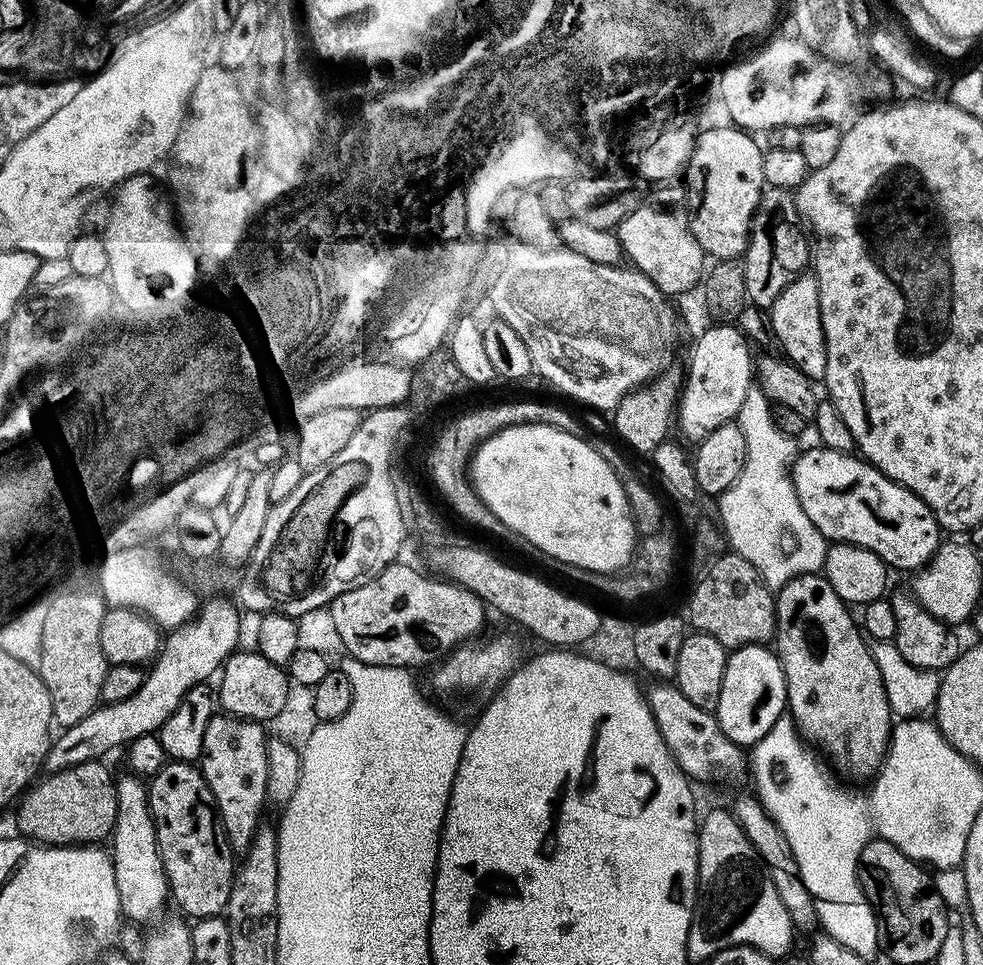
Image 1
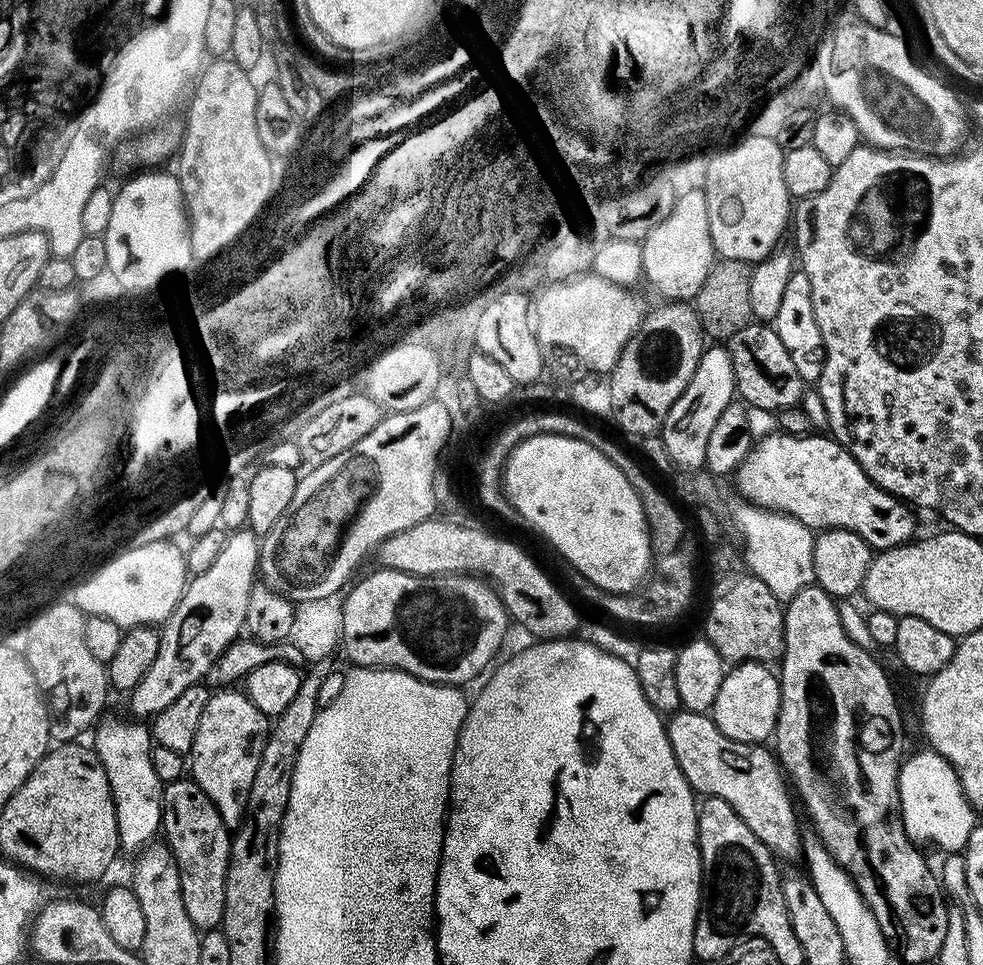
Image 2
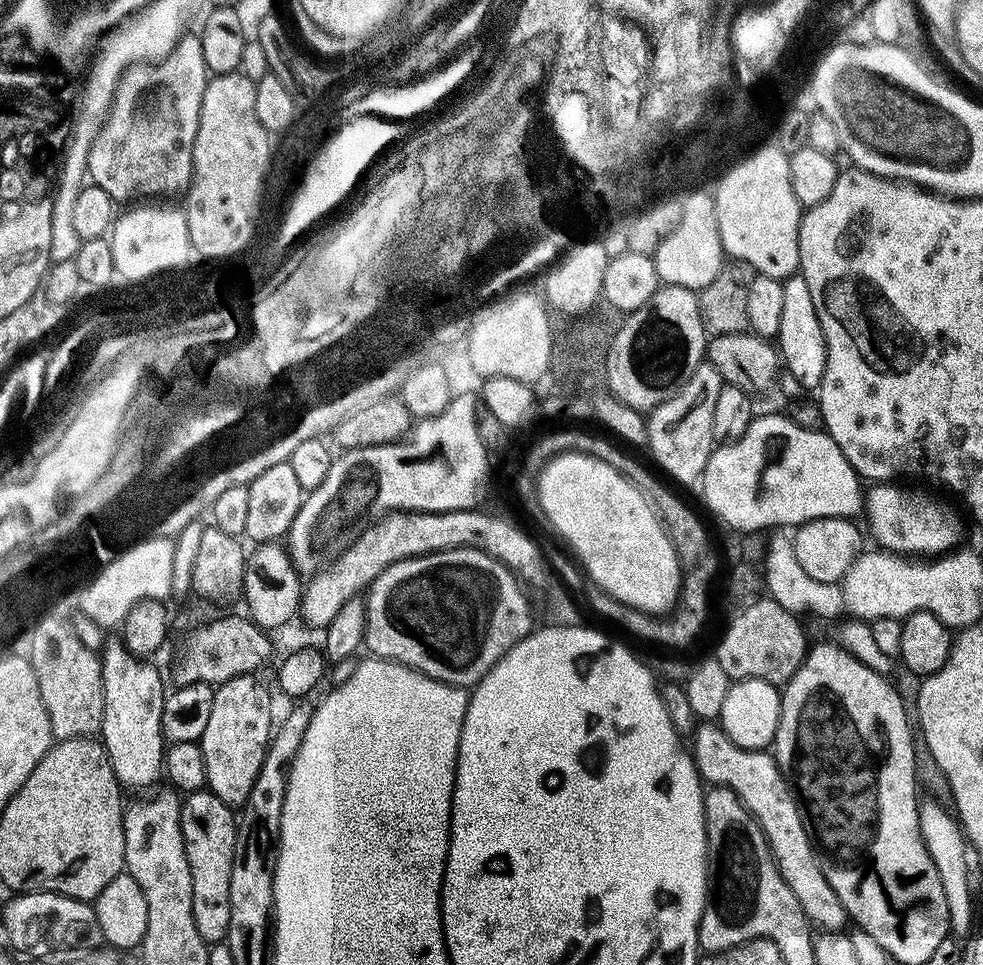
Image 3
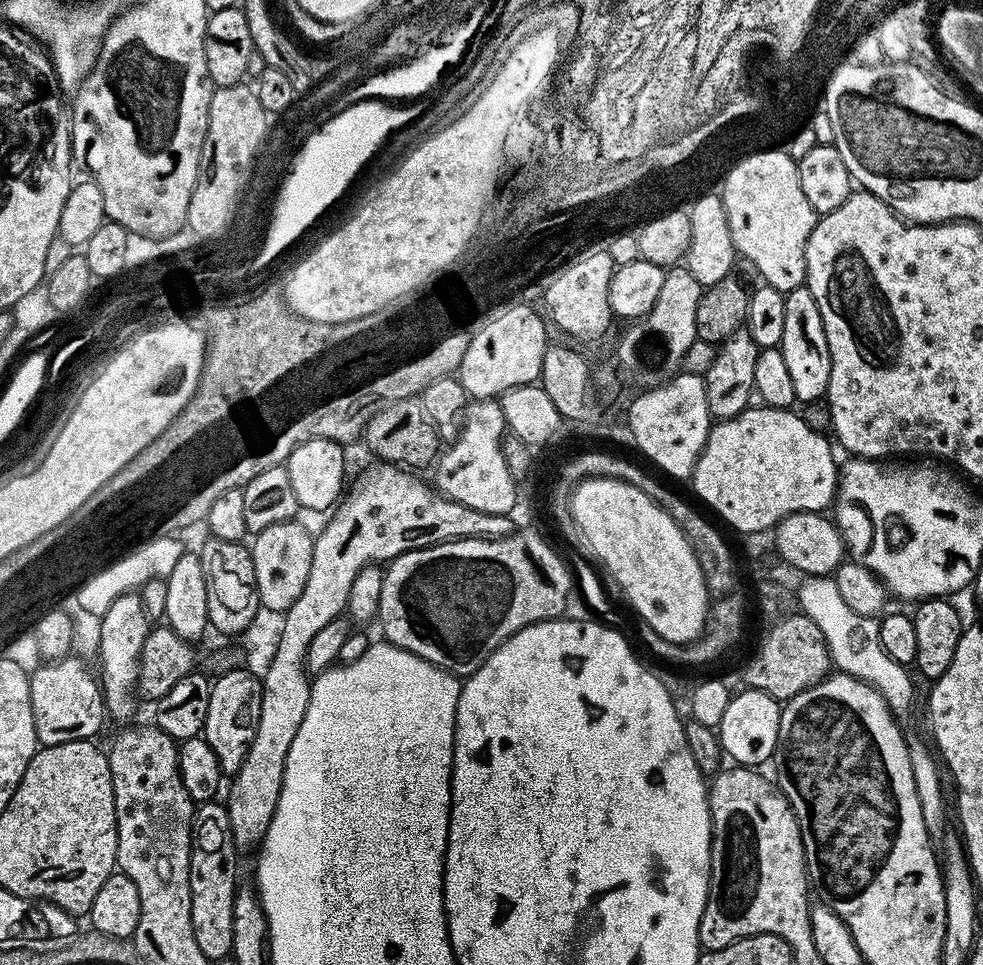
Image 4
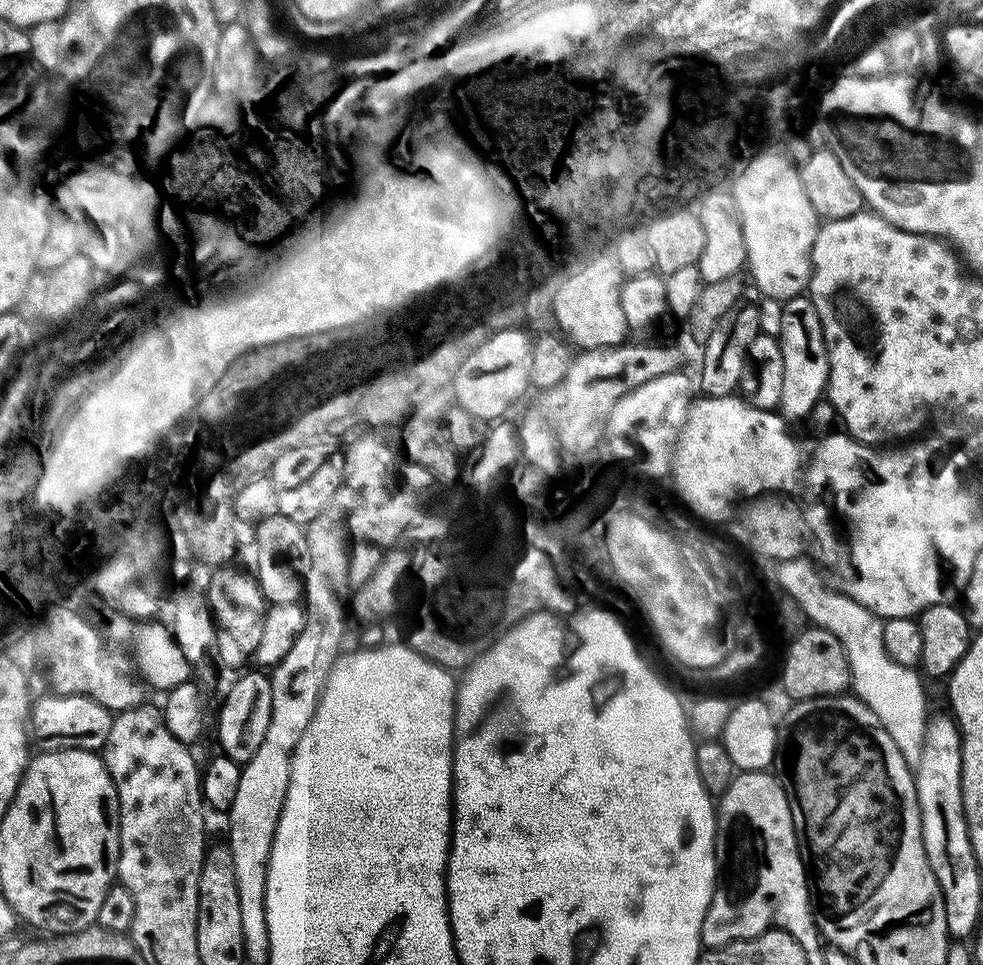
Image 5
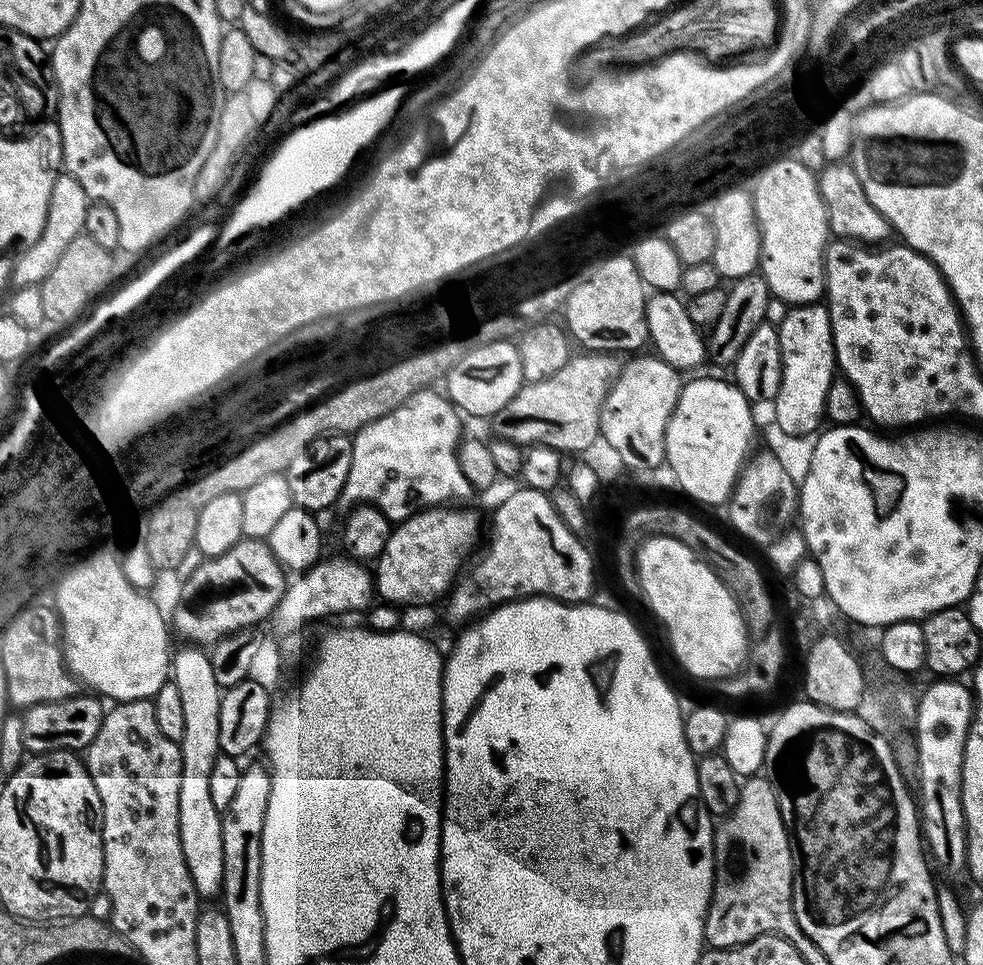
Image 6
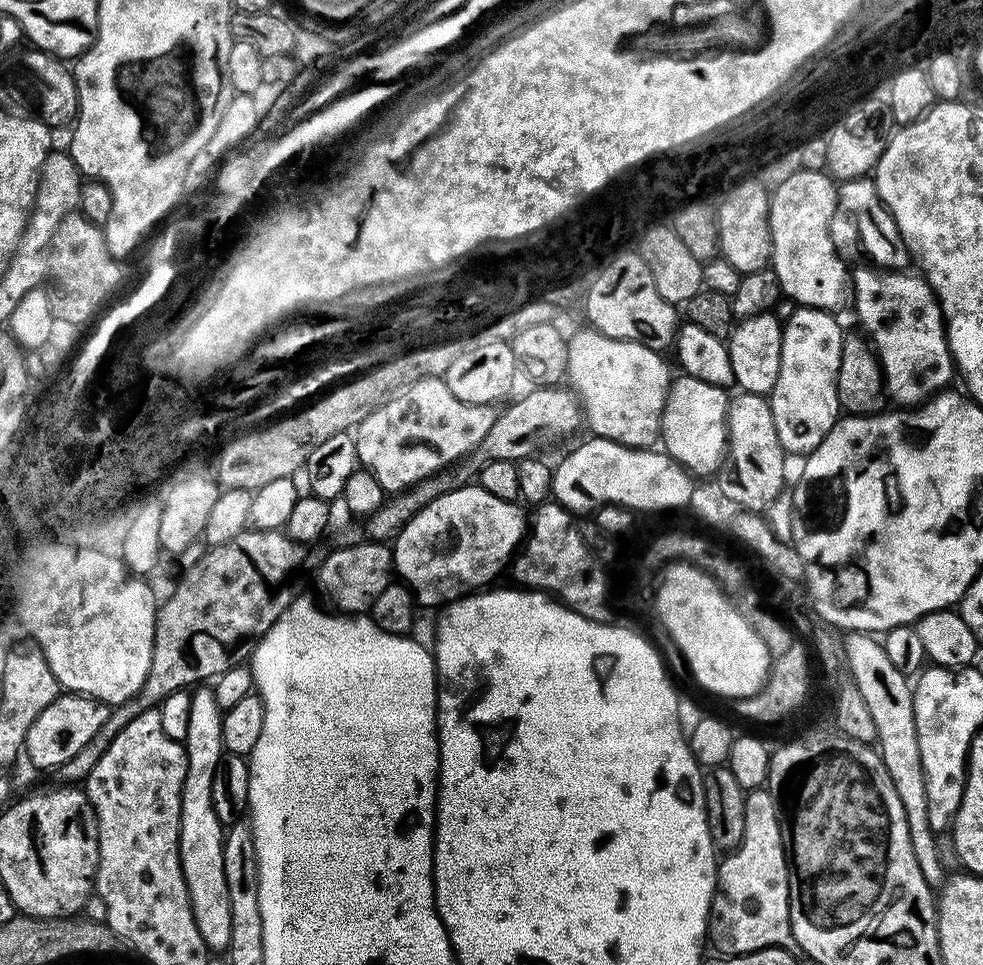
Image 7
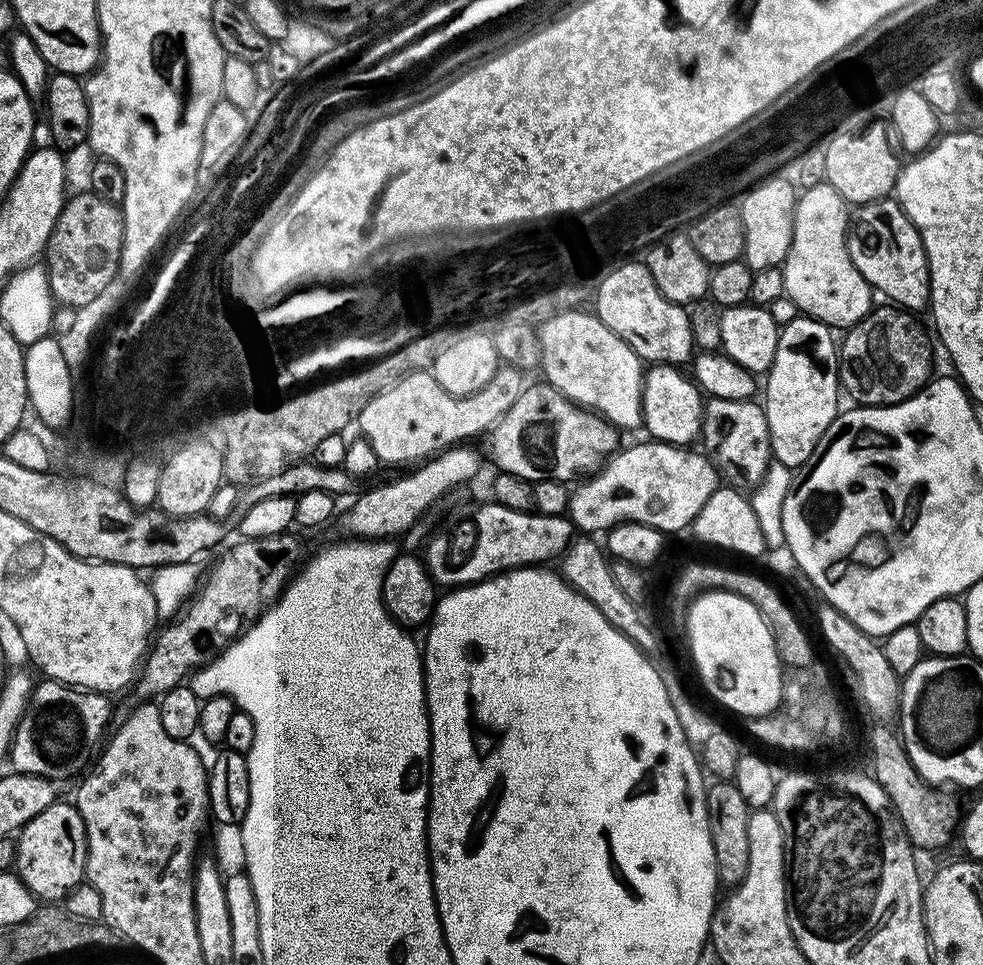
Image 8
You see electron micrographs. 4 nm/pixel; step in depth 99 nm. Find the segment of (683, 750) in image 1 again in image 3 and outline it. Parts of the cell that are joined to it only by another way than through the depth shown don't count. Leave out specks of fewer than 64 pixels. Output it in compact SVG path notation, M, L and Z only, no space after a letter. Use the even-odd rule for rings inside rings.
M716 722L701 723L692 732L690 751L696 769L700 772L701 781L712 786L729 788L743 802L745 810L758 822L768 840L768 849L772 851L777 870L782 874L786 886L794 890L794 898L798 898L809 921L817 929L826 932L841 931L845 927L843 924L849 923L848 912L842 902L838 902L838 894L830 890L826 874L822 874L816 847L806 834L806 826L802 826L796 800L780 773L780 767L776 765L775 755L768 750L738 746Z

